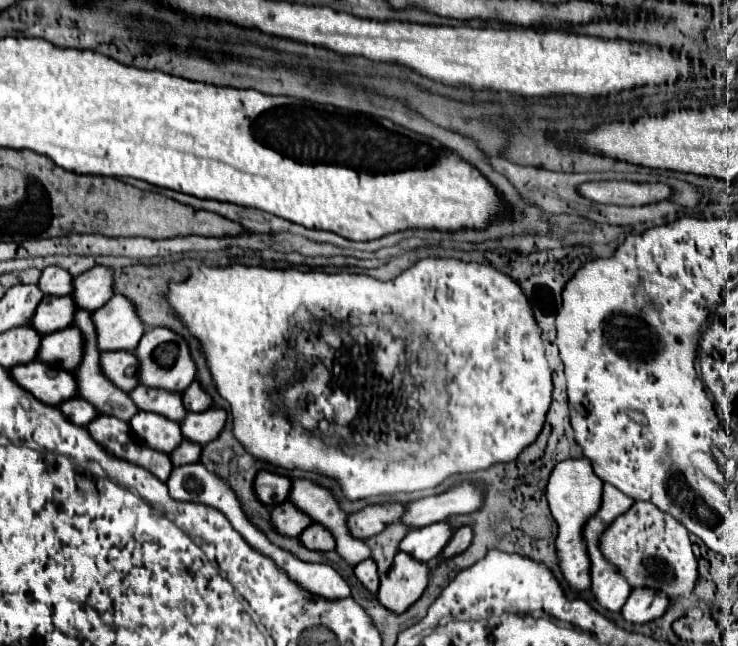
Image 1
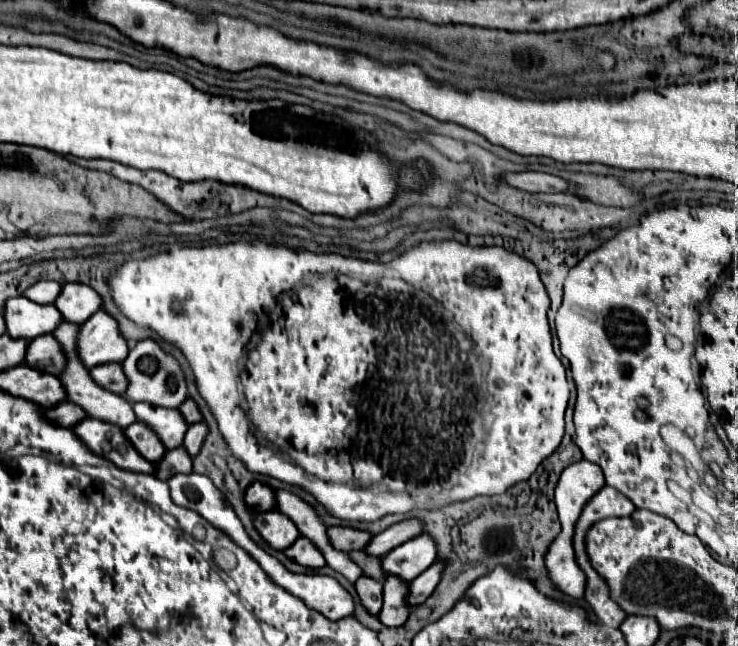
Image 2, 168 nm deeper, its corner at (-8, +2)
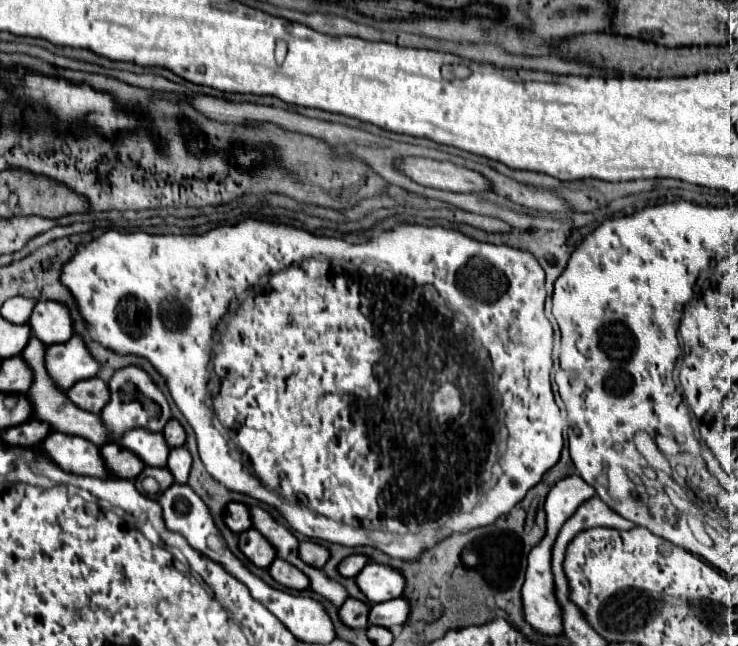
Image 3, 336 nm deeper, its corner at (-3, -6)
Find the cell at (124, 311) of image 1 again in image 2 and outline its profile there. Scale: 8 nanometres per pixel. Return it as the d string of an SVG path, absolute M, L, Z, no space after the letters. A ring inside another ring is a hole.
M99 310L79 326L77 354L85 368L109 362L121 364L129 354L129 344L121 338L117 322Z

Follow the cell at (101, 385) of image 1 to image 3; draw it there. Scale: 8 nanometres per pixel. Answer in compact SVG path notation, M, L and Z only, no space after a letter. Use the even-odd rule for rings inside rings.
M30 338L28 346L24 348L22 356L26 358L26 362L30 362L32 372L34 372L34 386L28 392L28 398L34 406L34 418L48 422L52 426L52 430L64 432L64 434L74 434L74 436L82 436L98 446L104 446L108 442L114 442L118 438L112 438L112 434L108 434L108 428L104 428L104 422L100 422L100 416L88 412L88 410L80 410L76 404L70 402L68 394L64 390L56 390L56 386L52 386L52 378L48 378L46 370L44 370L44 350L48 350L48 346L44 346L44 342L36 342L36 338Z

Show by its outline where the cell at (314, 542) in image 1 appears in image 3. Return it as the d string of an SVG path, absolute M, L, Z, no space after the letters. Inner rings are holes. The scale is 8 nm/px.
M276 558L270 566L270 574L272 578L286 586L286 588L294 588L294 590L306 590L310 588L308 576L302 570L296 570L296 566L288 566L288 562L280 562L280 558Z

